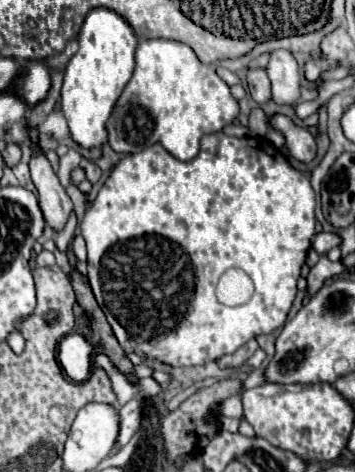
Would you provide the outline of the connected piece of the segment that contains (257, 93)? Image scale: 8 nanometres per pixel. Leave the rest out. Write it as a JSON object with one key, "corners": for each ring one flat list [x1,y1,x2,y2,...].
{"corners":[[261,68,249,70,247,88,249,88,255,102,263,104,263,102,271,100,271,84,269,84,269,76,267,76,265,70,261,70]]}

